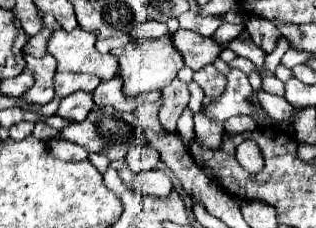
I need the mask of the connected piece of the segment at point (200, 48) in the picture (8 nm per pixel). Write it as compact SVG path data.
M177 29L173 33L173 47L181 53L185 65L193 71L213 63L221 53L221 47L211 37L203 37L187 29Z

